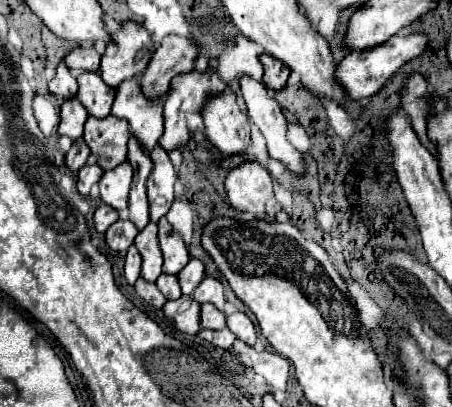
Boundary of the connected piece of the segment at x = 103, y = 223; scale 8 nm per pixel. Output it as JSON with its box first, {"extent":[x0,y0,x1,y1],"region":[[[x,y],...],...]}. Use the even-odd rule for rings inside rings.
{"extent":[95,205,119,233],"region":[[[99,205],[99,209],[95,211],[95,229],[99,233],[105,233],[117,219],[119,215],[115,209],[111,209],[109,205]]]}

